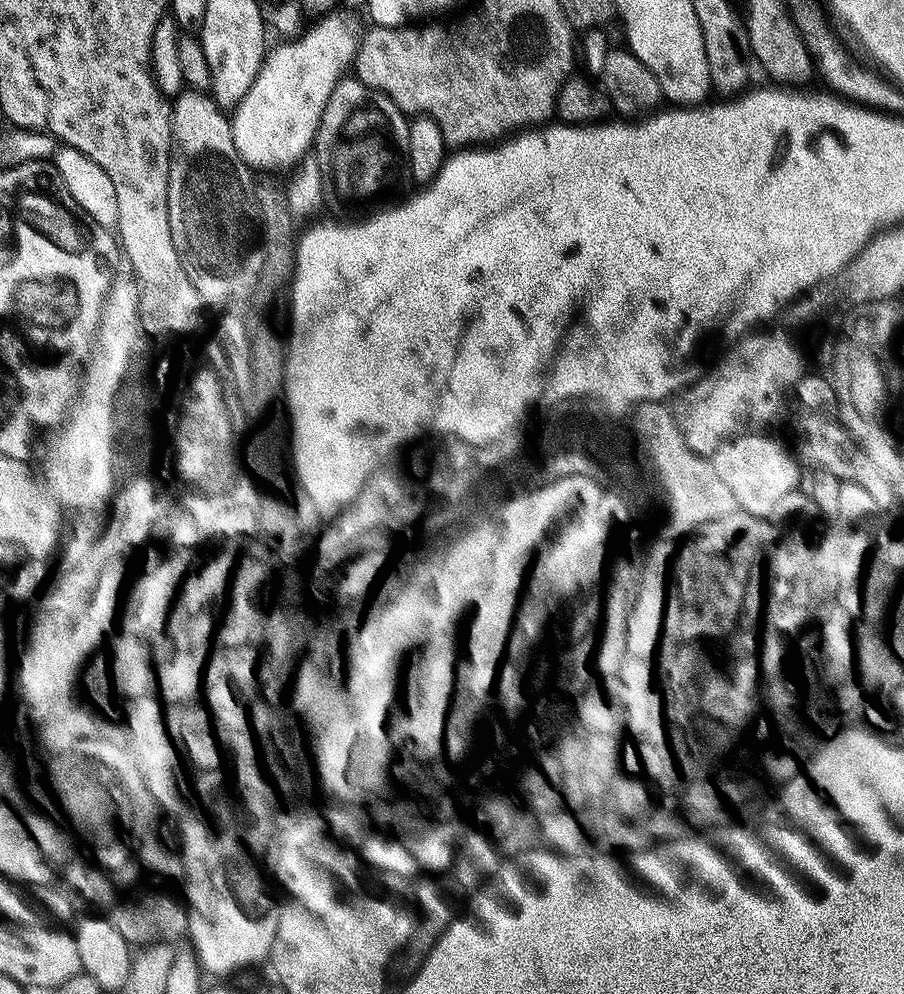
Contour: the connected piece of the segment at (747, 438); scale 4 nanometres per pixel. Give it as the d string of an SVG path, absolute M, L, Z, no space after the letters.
M741 434L725 441L714 455L716 469L722 474L726 486L734 494L737 505L752 516L772 518L776 516L782 498L790 490L800 488L801 461L791 447L764 434Z

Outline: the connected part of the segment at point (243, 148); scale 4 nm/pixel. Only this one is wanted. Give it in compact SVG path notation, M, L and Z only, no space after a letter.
M333 10L329 14L317 19L311 26L313 28L305 27L303 31L299 33L295 38L289 39L287 42L280 42L284 44L276 44L267 49L264 54L264 61L262 66L258 70L258 74L254 78L254 82L250 86L250 90L246 90L246 94L242 98L242 102L238 102L234 111L231 113L230 119L232 121L232 133L234 134L234 146L238 150L240 157L244 159L245 164L253 170L259 170L264 174L280 174L283 168L289 168L289 170L295 169L299 165L300 161L305 159L305 156L309 153L309 150L313 147L316 131L318 126L322 122L322 110L326 110L326 102L330 102L330 94L334 90L334 86L345 75L344 72L349 71L350 65L355 61L356 49L362 39L362 28L356 25L356 20L347 11L340 12L341 10Z

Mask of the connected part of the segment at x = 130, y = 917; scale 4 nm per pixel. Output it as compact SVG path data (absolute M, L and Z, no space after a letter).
M132 868L120 876L124 889L119 889L120 908L107 913L106 919L126 938L129 946L151 946L154 944L172 944L179 936L187 933L190 912L184 909L179 900L180 888L172 876L147 876L144 872Z

